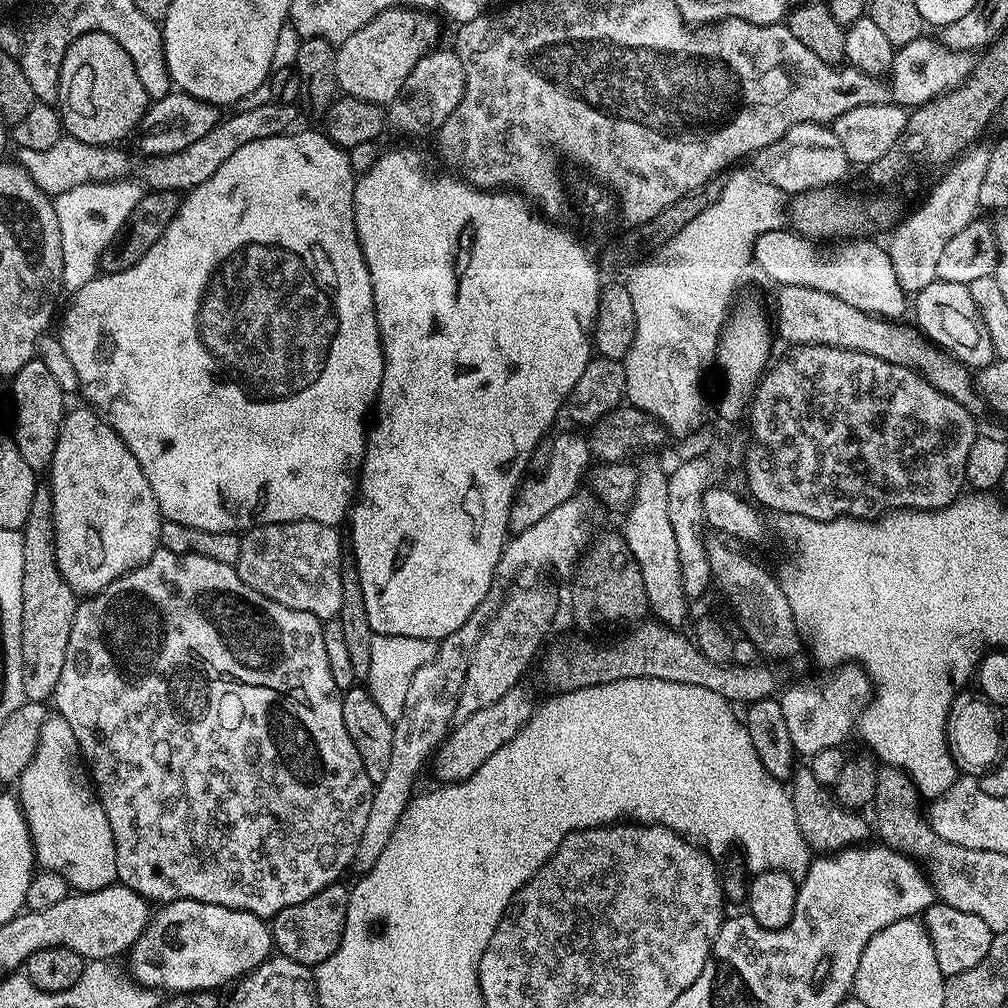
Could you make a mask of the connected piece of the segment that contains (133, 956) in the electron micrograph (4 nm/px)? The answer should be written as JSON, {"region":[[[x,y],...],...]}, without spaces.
{"region":[[[174,900],[159,910],[161,912],[157,916],[155,913],[149,919],[146,930],[140,935],[138,942],[134,942],[126,956],[127,971],[144,988],[165,988],[168,994],[220,990],[223,984],[231,985],[249,975],[252,969],[273,955],[272,930],[269,921],[263,916],[197,900]]]}

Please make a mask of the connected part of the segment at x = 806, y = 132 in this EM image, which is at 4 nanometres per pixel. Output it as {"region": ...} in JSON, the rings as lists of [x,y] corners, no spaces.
{"region":[[[799,124],[794,126],[778,142],[755,153],[755,171],[766,182],[778,186],[785,194],[809,192],[815,188],[839,185],[840,179],[850,169],[846,150],[838,142],[831,127],[822,124]]]}

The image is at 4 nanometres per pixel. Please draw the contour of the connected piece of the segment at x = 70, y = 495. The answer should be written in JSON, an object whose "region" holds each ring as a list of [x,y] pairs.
{"region":[[[91,407],[76,408],[65,415],[60,433],[58,434],[58,442],[54,446],[54,458],[52,459],[52,467],[47,469],[46,480],[47,487],[52,490],[52,521],[54,522],[54,534],[56,535],[56,561],[58,562],[58,570],[62,574],[62,578],[66,578],[66,582],[70,586],[70,590],[75,592],[77,597],[87,598],[95,596],[97,592],[101,592],[106,586],[110,586],[120,576],[125,576],[127,572],[133,572],[135,568],[141,568],[155,552],[160,548],[160,526],[162,517],[160,515],[160,507],[154,498],[154,490],[150,490],[150,482],[146,482],[146,474],[142,474],[142,466],[138,466],[138,458],[134,454],[130,454],[130,450],[126,446],[126,442],[122,442],[119,432],[115,432],[112,425],[100,415],[99,412]]]}

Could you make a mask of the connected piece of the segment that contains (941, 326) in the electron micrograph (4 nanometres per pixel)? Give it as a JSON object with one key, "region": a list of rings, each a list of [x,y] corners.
{"region":[[[937,279],[921,292],[915,293],[914,300],[916,300],[915,327],[937,348],[964,362],[976,359],[988,362],[993,359],[990,334],[978,314],[978,306],[974,306],[974,298],[970,298],[968,285],[942,282]]]}

